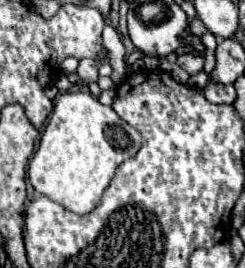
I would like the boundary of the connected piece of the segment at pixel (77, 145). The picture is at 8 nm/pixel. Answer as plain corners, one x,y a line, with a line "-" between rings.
73,88
55,100
39,148
29,160
29,180
37,194
47,196
79,216
89,214
111,184
115,170
133,158
141,144
141,134
121,120
111,106
103,106
87,90

